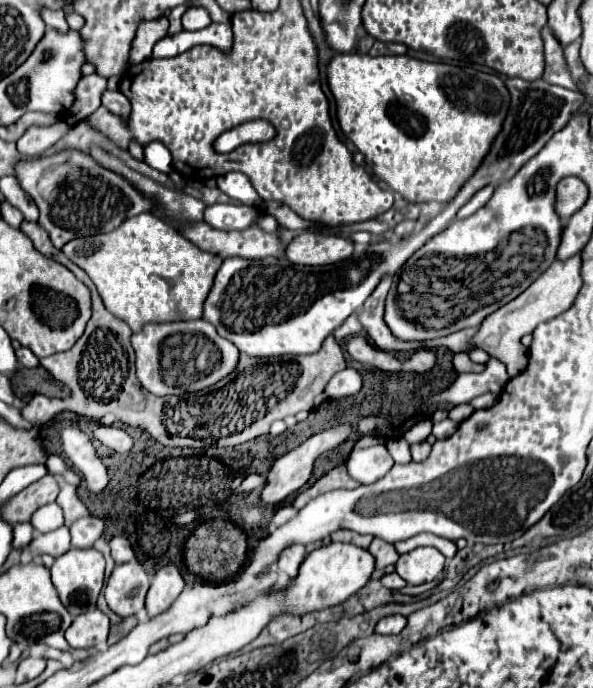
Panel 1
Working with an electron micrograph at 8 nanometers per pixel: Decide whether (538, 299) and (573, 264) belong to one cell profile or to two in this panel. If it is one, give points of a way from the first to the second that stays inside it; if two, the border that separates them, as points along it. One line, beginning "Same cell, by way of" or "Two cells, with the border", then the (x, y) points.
Same cell, by way of (556, 282)

